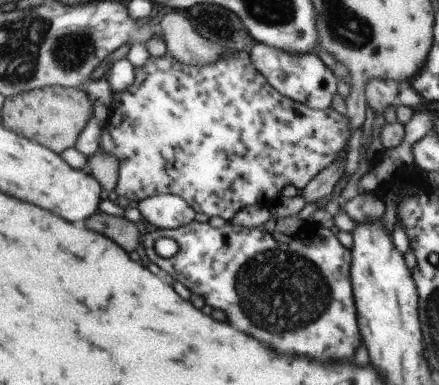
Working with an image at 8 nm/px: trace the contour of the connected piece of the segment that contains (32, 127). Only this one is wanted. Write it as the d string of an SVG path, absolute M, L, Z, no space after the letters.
M61 85L35 89L4 101L1 112L5 126L31 140L61 154L67 148L75 148L79 135L94 115L93 104L83 90Z

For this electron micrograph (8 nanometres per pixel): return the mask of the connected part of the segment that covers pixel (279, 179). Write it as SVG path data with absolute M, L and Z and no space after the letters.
M229 50L222 59L211 64L200 66L186 65L175 56L168 53L165 56L154 57L150 55L144 65L136 68L136 79L127 90L113 93L113 104L107 124L103 127L100 138L100 150L117 157L120 162L118 185L114 195L123 196L129 201L141 202L151 195L174 194L182 196L196 212L206 215L219 216L231 222L234 216L245 207L265 207L272 210L279 202L281 192L289 184L295 188L304 189L317 175L331 167L340 158L345 158L347 144L351 138L351 119L347 114L339 114L335 108L314 109L308 104L300 103L291 97L286 97L279 92L263 76L262 72L254 65L252 55L247 51Z

